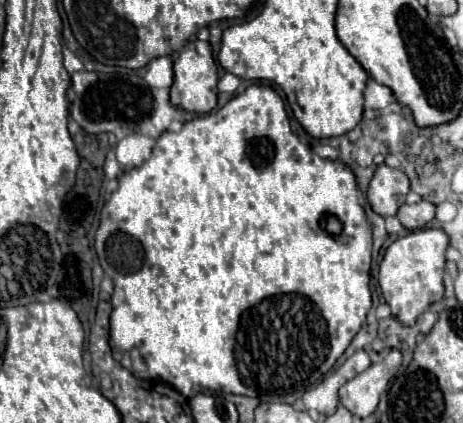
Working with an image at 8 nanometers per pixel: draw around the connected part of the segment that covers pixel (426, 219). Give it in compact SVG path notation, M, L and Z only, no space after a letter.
M417 202L413 206L403 204L397 212L399 222L407 228L407 230L417 230L417 228L425 228L433 218L435 218L435 204L431 202Z

